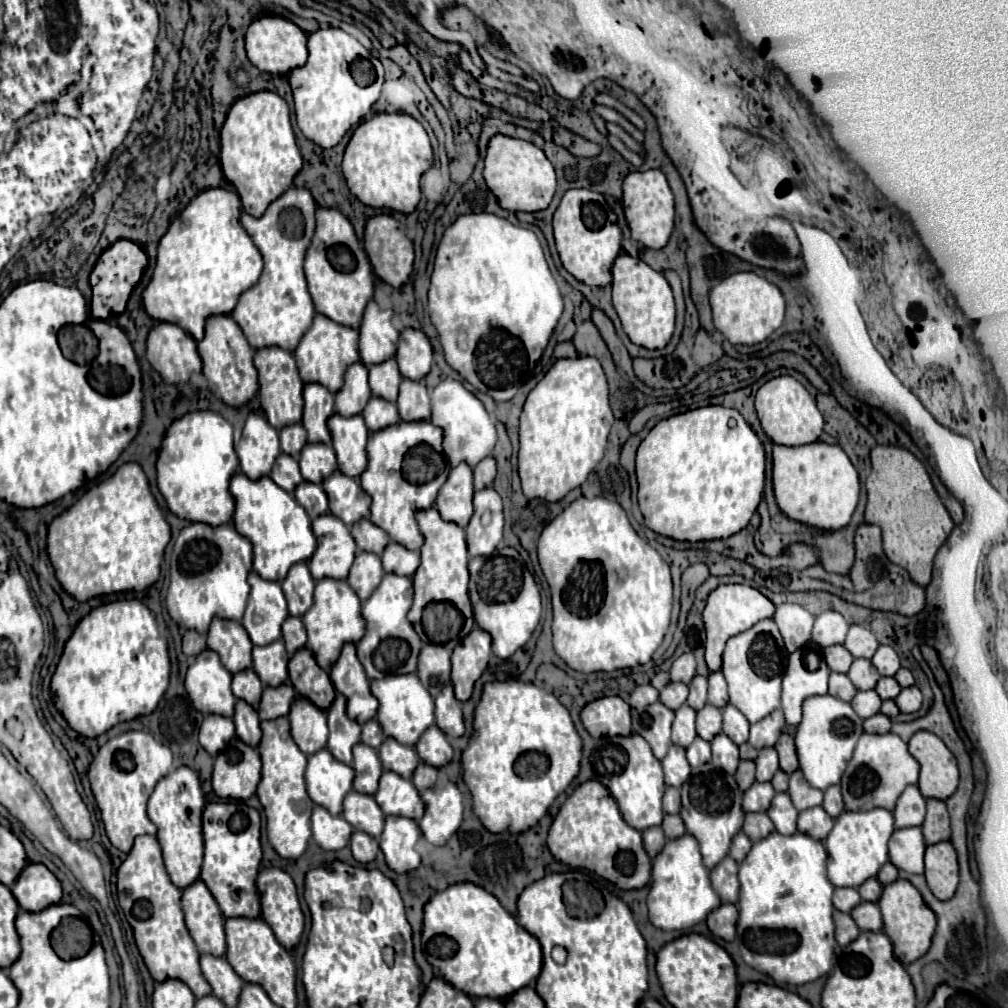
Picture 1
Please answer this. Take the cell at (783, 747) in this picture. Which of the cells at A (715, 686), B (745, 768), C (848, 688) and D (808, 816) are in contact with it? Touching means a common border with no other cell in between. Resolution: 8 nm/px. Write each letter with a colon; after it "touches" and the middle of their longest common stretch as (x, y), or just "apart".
A: apart
B: apart
C: apart
D: apart

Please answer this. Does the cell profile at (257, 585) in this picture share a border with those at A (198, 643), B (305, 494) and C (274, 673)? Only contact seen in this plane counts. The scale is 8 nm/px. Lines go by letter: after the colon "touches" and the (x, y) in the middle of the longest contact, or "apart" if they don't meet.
A: apart
B: apart
C: touches (267, 644)

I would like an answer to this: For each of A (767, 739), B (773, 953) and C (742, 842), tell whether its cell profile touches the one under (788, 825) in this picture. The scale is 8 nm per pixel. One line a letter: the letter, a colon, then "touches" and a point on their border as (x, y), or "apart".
A: apart
B: touches (783, 833)
C: apart

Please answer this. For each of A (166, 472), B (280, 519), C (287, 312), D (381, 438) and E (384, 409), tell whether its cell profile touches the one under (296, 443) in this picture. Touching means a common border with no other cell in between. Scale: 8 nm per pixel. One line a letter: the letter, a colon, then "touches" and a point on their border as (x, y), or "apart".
A: apart
B: apart
C: apart
D: apart
E: apart

